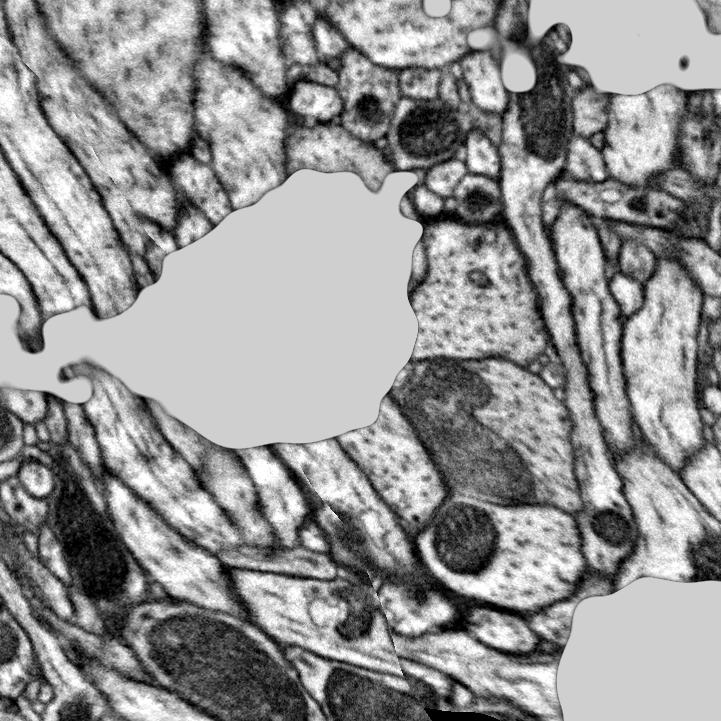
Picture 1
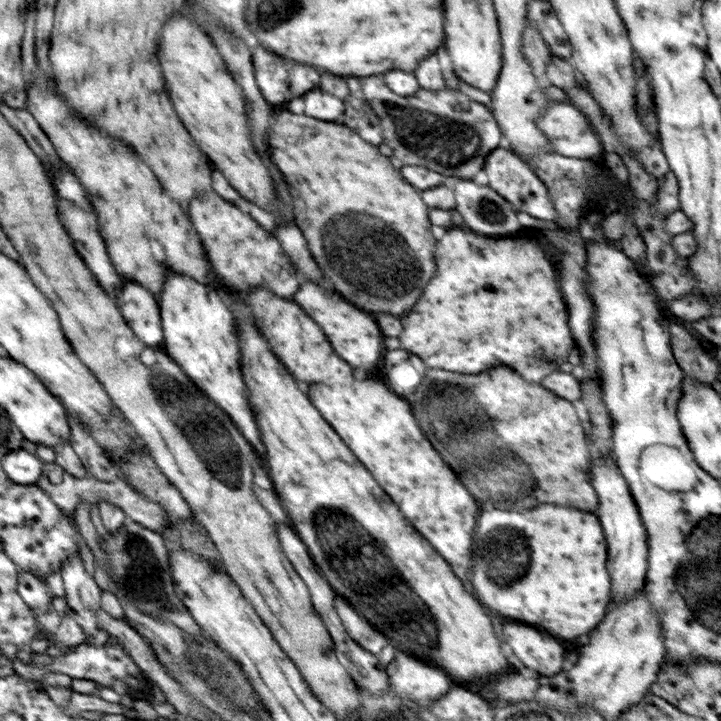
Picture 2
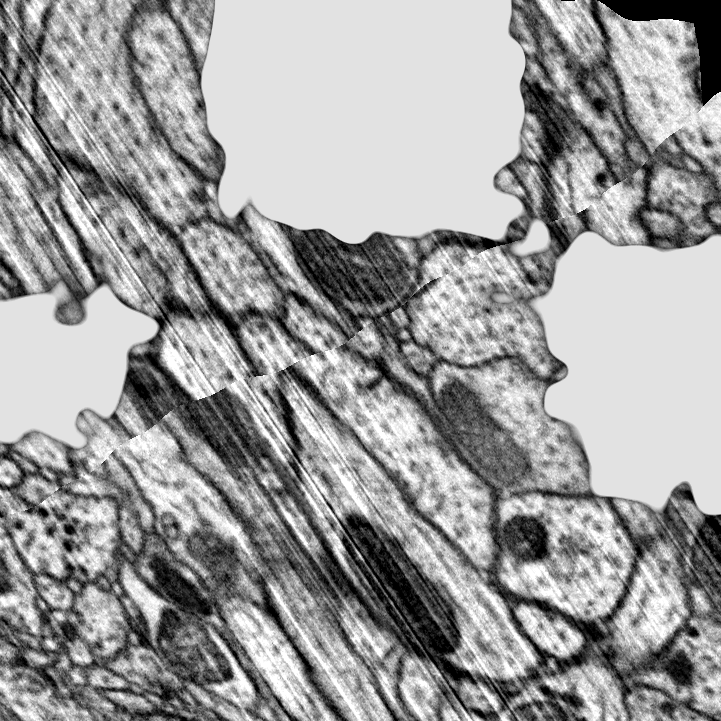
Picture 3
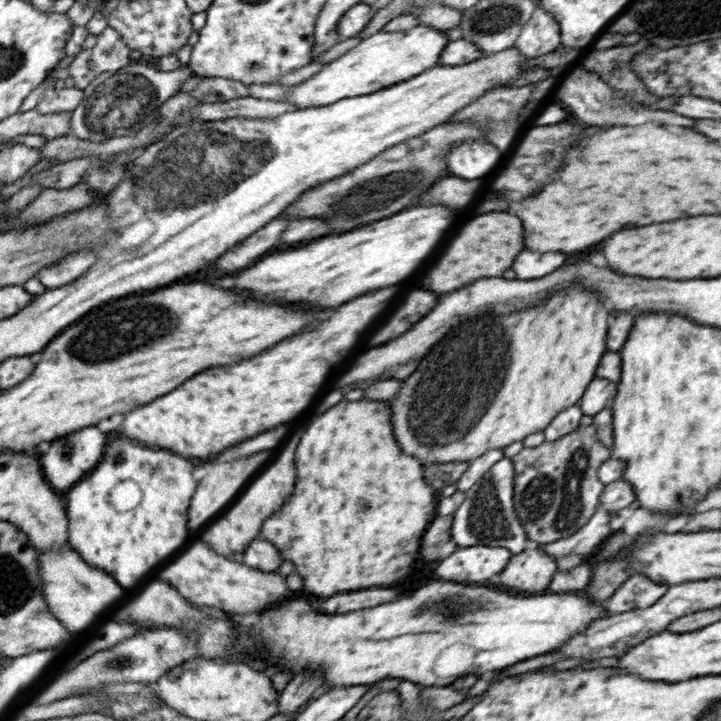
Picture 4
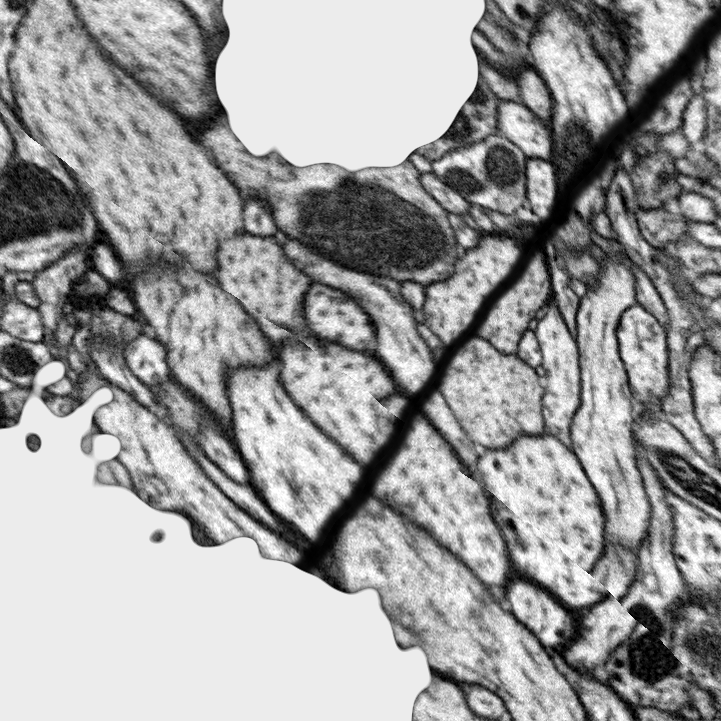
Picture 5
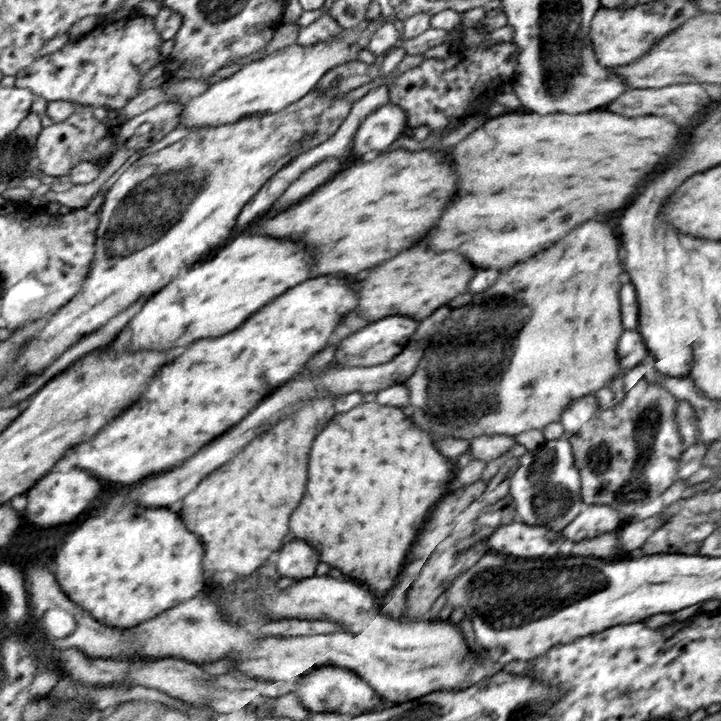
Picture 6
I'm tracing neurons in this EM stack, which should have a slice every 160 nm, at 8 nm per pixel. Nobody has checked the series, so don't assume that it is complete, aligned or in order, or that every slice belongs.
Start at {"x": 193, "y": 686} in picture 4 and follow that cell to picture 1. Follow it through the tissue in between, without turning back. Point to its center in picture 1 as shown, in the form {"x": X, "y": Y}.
{"x": 710, "y": 478}

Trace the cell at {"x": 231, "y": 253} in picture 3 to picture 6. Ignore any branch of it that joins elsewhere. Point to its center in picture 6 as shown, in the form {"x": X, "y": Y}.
{"x": 417, "y": 281}

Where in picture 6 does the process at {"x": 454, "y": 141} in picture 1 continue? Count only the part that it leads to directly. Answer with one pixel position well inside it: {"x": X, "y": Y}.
{"x": 628, "y": 458}

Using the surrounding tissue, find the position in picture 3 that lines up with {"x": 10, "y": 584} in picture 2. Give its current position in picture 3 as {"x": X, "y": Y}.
{"x": 23, "y": 576}

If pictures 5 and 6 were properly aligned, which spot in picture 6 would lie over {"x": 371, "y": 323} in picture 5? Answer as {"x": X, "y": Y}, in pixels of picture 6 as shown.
{"x": 361, "y": 364}

